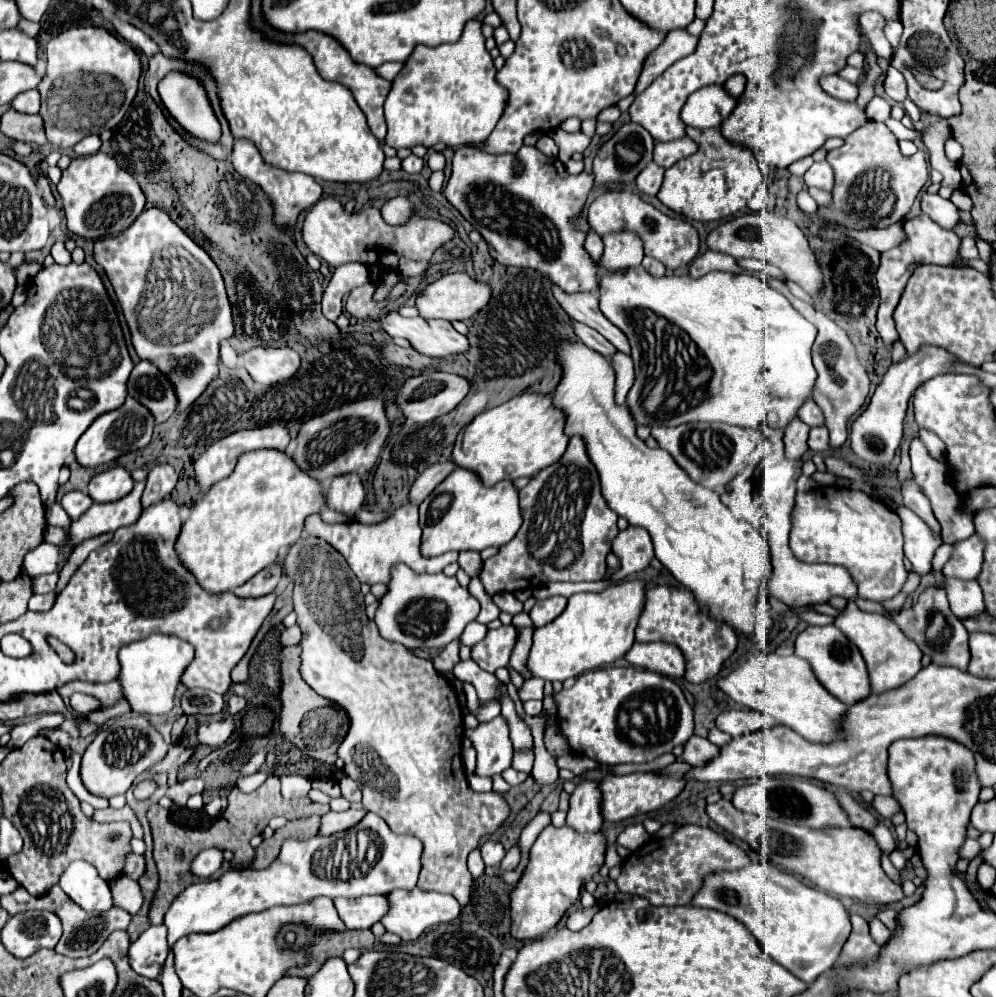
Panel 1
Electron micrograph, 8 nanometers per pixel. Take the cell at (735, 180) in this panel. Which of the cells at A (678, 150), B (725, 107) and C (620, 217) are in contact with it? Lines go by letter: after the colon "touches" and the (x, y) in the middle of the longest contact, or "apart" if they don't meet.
A: touches (689, 155)
B: touches (702, 129)
C: touches (685, 217)

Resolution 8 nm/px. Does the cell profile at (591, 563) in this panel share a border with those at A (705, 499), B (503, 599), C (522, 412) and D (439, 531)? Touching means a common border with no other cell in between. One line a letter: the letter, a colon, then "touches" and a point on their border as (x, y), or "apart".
A: touches (596, 473)
B: touches (504, 591)
C: touches (554, 462)
D: touches (521, 520)

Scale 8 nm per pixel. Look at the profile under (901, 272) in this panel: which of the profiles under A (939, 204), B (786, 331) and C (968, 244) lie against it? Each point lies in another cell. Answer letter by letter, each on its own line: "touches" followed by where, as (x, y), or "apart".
A: touches (935, 221)
B: apart
C: touches (960, 248)

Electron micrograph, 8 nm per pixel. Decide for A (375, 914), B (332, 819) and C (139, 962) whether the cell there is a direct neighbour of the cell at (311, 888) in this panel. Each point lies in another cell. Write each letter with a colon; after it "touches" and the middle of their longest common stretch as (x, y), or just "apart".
A: touches (358, 896)
B: touches (324, 836)
C: touches (165, 935)

